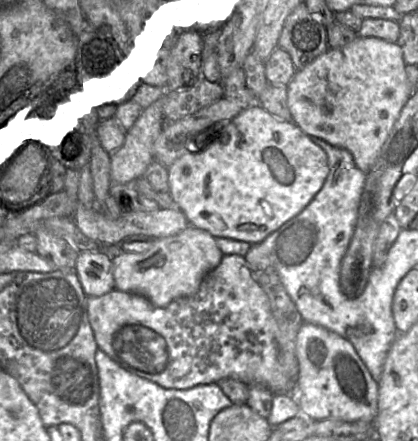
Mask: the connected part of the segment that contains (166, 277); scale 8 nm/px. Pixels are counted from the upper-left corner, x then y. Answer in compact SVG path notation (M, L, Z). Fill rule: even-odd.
M189 225L178 234L155 239L152 246L143 252L122 252L113 259L114 288L142 295L156 307L165 307L172 301L198 292L205 276L215 269L223 257L215 238L205 230Z

